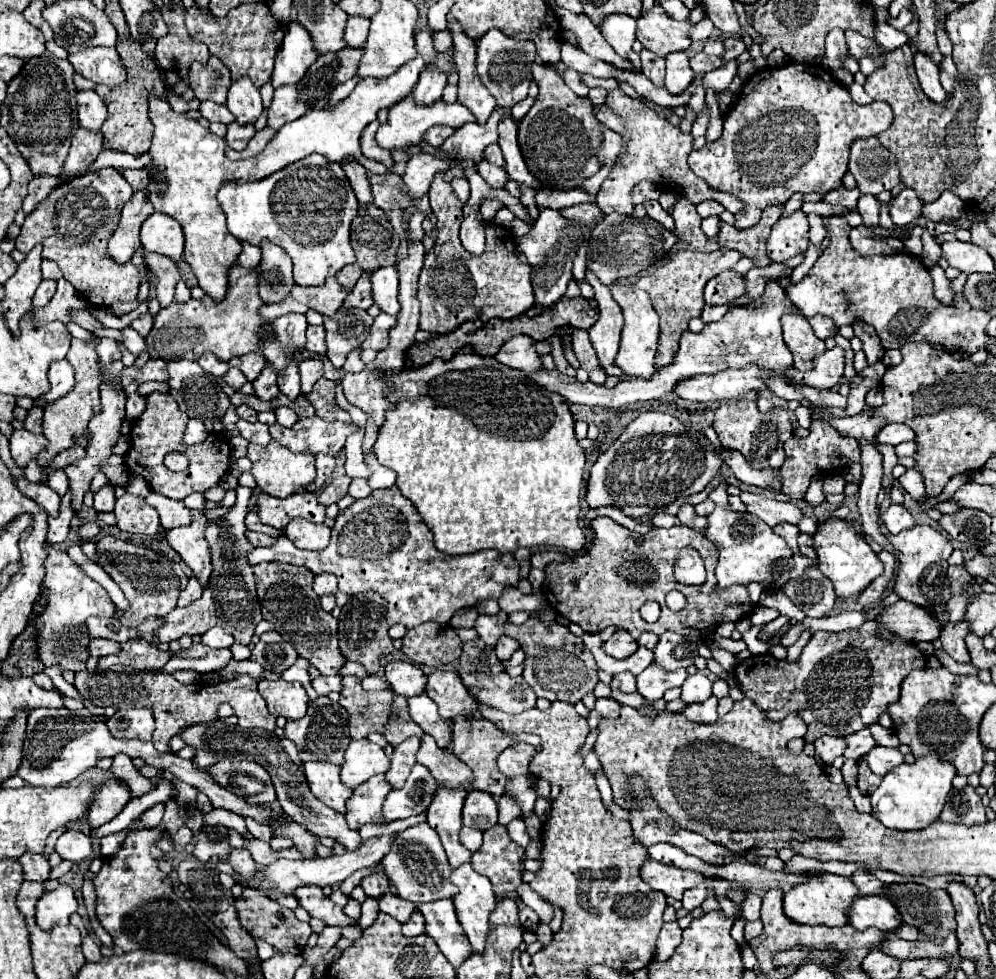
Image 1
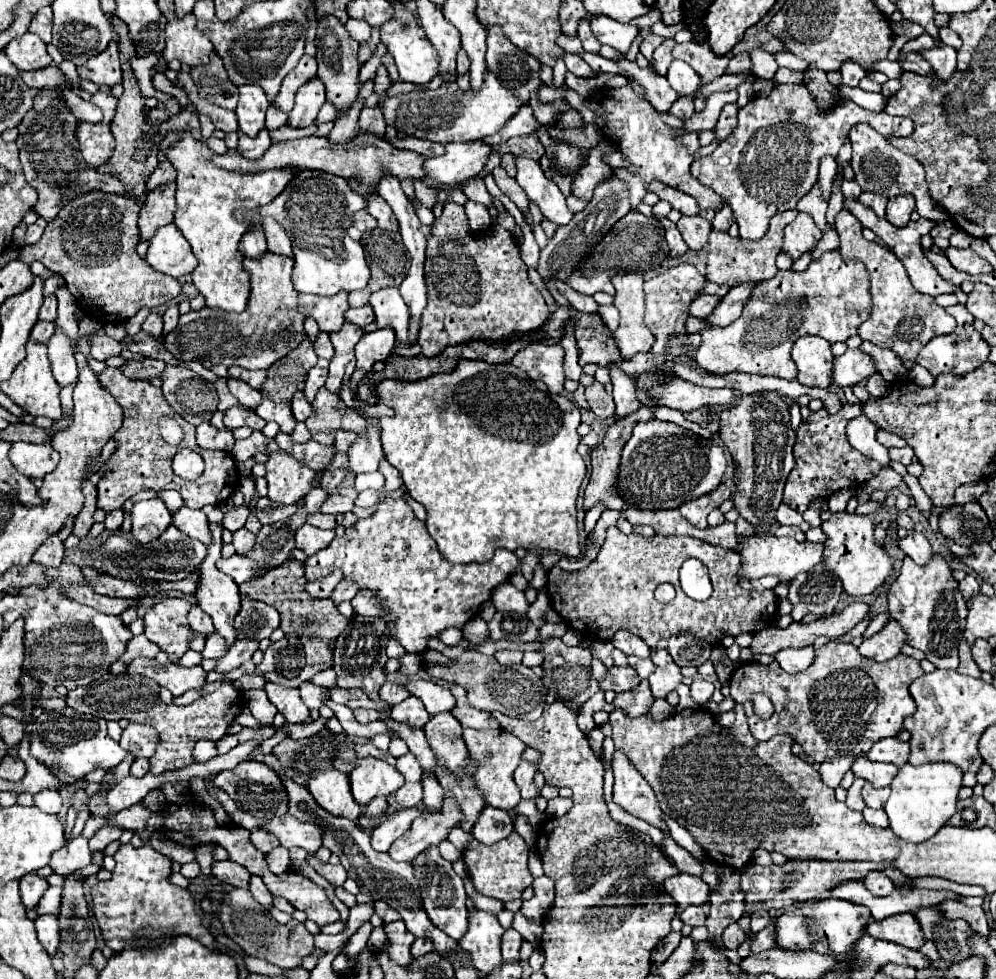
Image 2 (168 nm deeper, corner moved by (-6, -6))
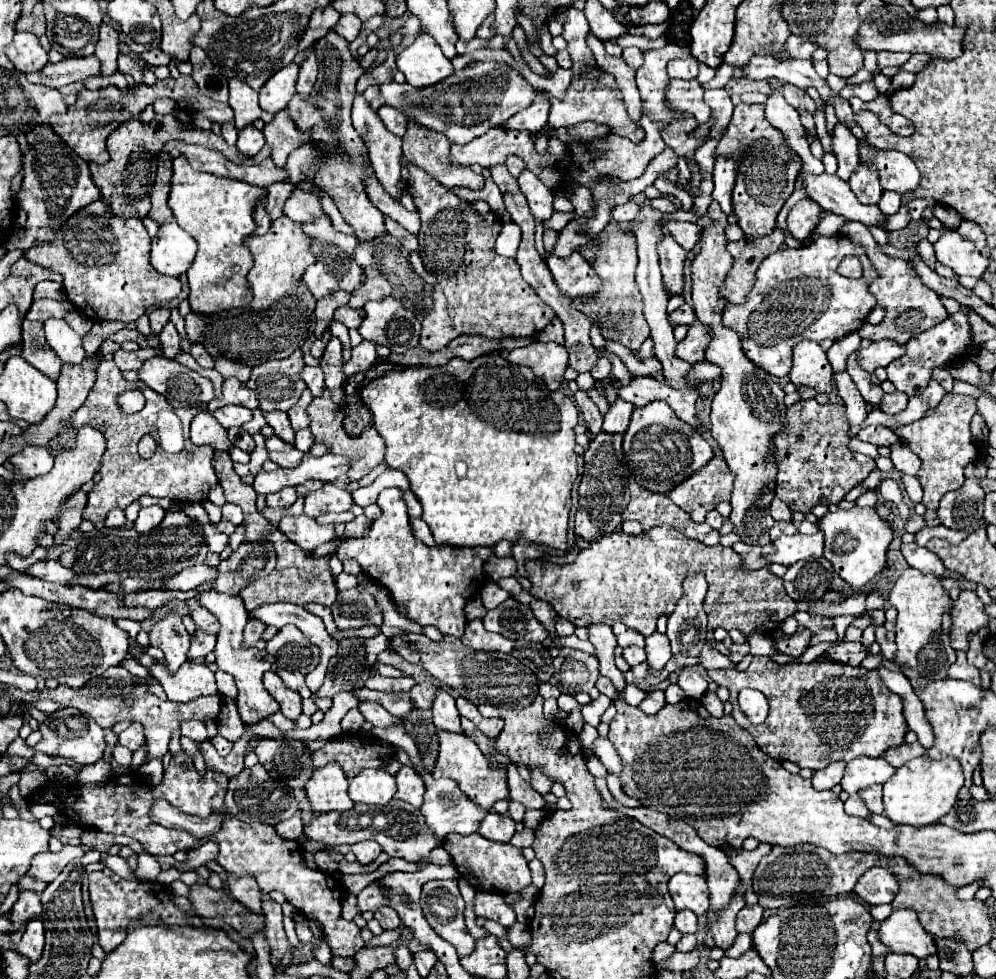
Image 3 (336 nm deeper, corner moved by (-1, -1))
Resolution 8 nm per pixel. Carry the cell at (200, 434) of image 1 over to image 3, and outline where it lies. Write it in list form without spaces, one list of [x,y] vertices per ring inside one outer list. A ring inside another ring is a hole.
[[[198,413],[190,423],[190,439],[194,445],[210,445],[216,451],[228,451],[228,431],[212,417],[212,413]]]

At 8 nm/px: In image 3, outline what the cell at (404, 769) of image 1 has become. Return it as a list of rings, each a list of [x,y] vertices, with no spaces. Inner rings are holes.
[[[402,767],[400,773],[396,775],[396,795],[394,799],[402,799],[410,805],[414,805],[416,809],[420,809],[422,805],[422,795],[424,795],[424,781],[420,779],[420,775],[410,769],[410,767]]]

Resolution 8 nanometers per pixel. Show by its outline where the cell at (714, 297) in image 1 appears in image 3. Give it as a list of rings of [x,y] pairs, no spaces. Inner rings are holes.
[[[682,303],[676,311],[672,311],[668,315],[668,319],[676,327],[676,325],[690,325],[696,319],[696,315],[694,315],[694,311],[692,311],[692,307],[688,303]]]

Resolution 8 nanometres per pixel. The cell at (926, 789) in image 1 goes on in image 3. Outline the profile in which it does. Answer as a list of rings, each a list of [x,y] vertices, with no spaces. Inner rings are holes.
[[[918,757],[908,761],[904,767],[896,769],[896,773],[884,783],[884,807],[886,817],[890,817],[898,825],[926,827],[944,817],[956,803],[958,791],[964,785],[964,773],[958,761],[952,757],[932,761],[930,757]]]

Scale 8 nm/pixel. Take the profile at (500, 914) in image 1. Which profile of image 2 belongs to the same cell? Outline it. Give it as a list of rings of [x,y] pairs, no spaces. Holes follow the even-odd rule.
[[[509,928],[505,930],[503,938],[501,938],[501,952],[503,952],[503,960],[507,962],[513,962],[513,960],[519,960],[519,948],[521,948],[521,934],[517,934],[517,930]]]

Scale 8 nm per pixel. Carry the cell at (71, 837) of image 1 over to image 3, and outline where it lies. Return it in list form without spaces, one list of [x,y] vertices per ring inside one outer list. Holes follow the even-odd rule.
[[[66,845],[58,853],[52,853],[52,851],[38,853],[36,857],[32,857],[32,867],[28,869],[28,877],[36,879],[36,881],[44,881],[48,885],[60,875],[60,871],[72,859],[82,857],[86,851],[88,851],[88,847],[84,847],[84,845]]]

